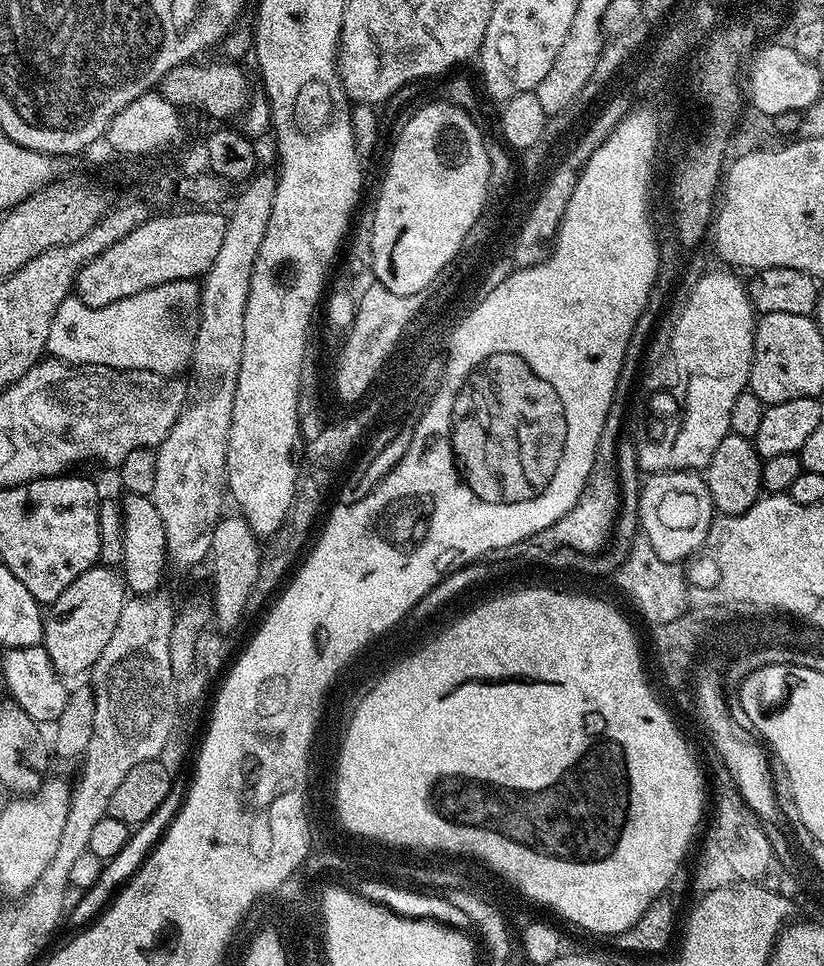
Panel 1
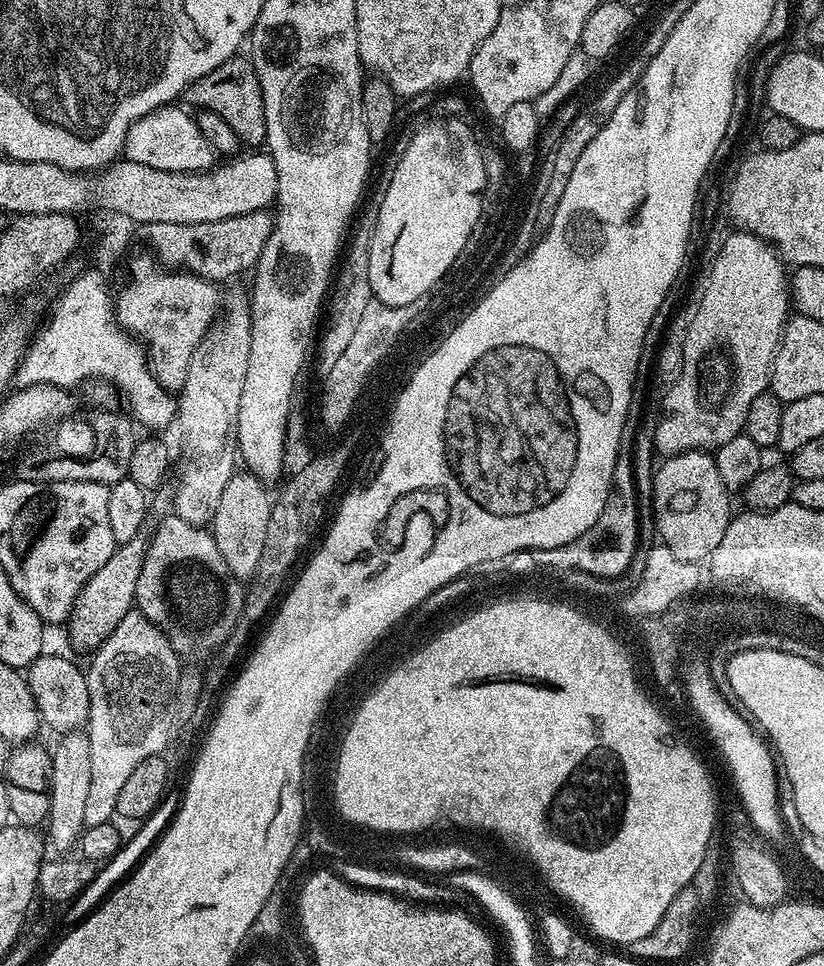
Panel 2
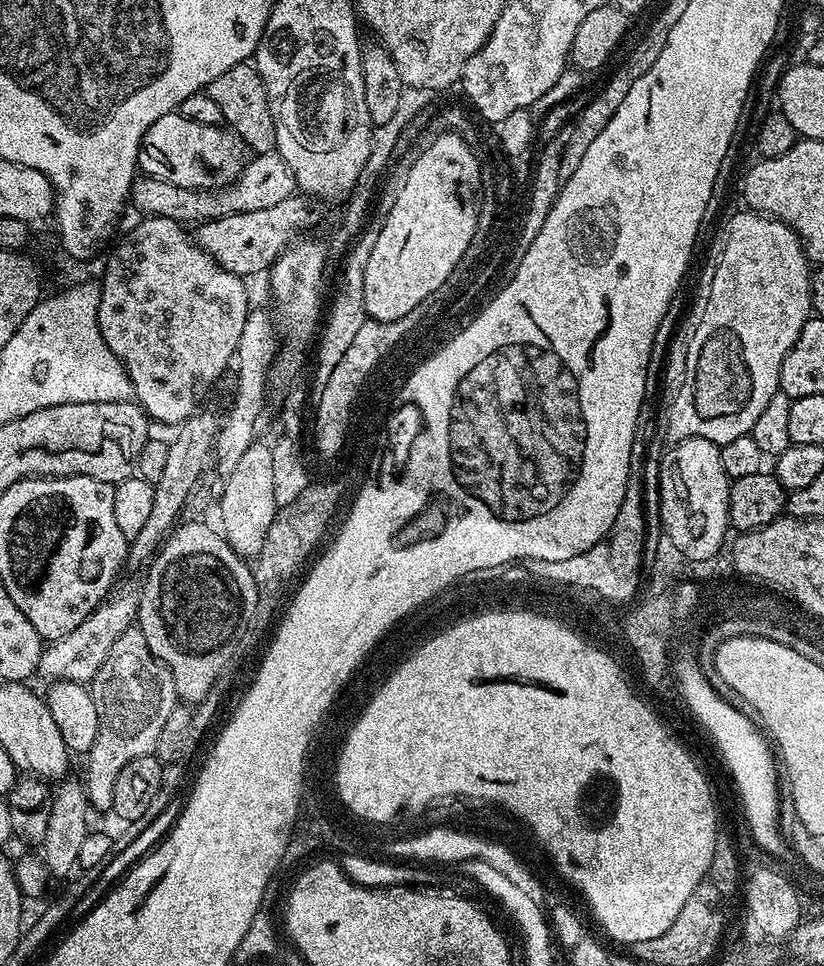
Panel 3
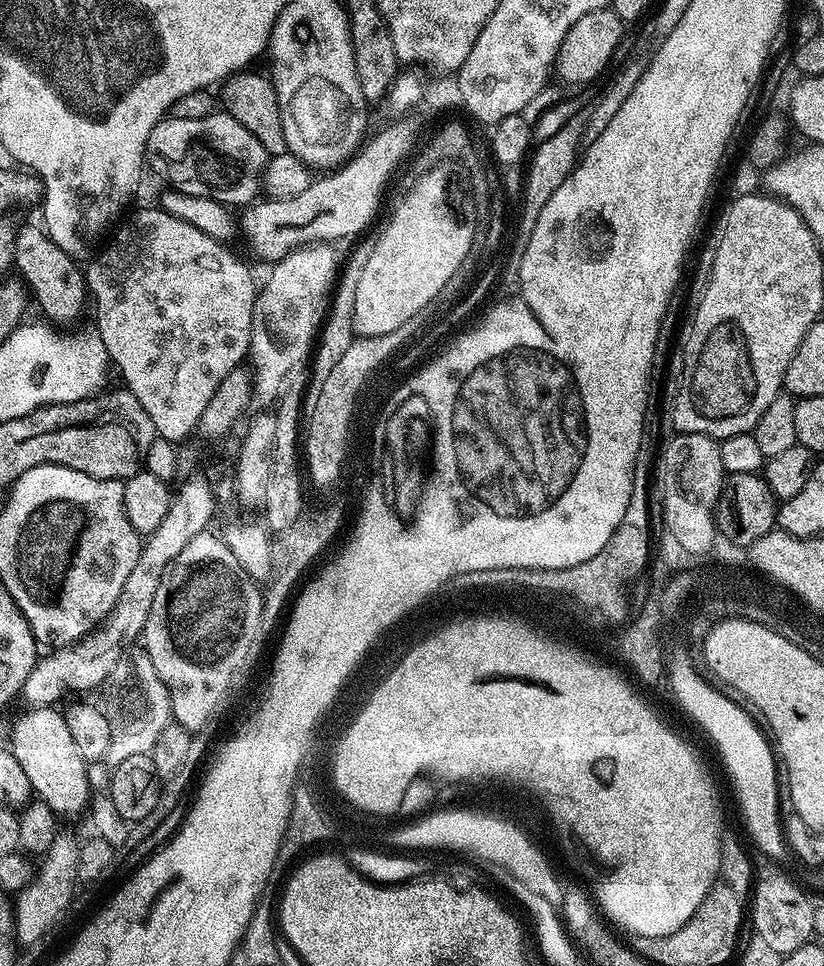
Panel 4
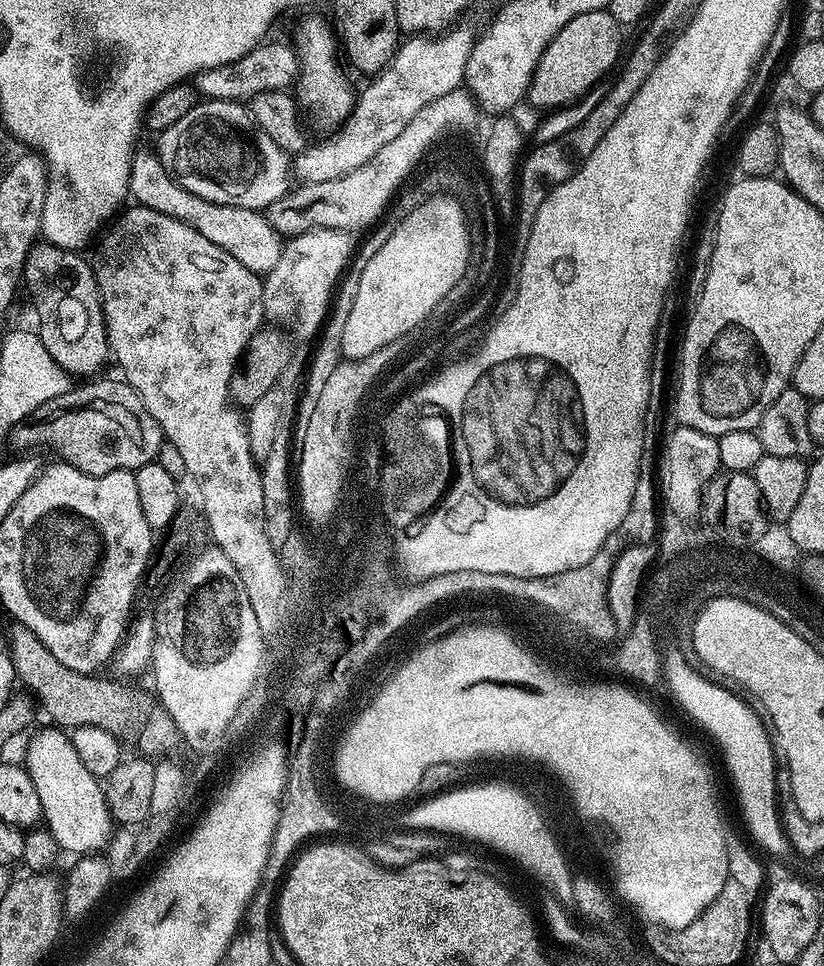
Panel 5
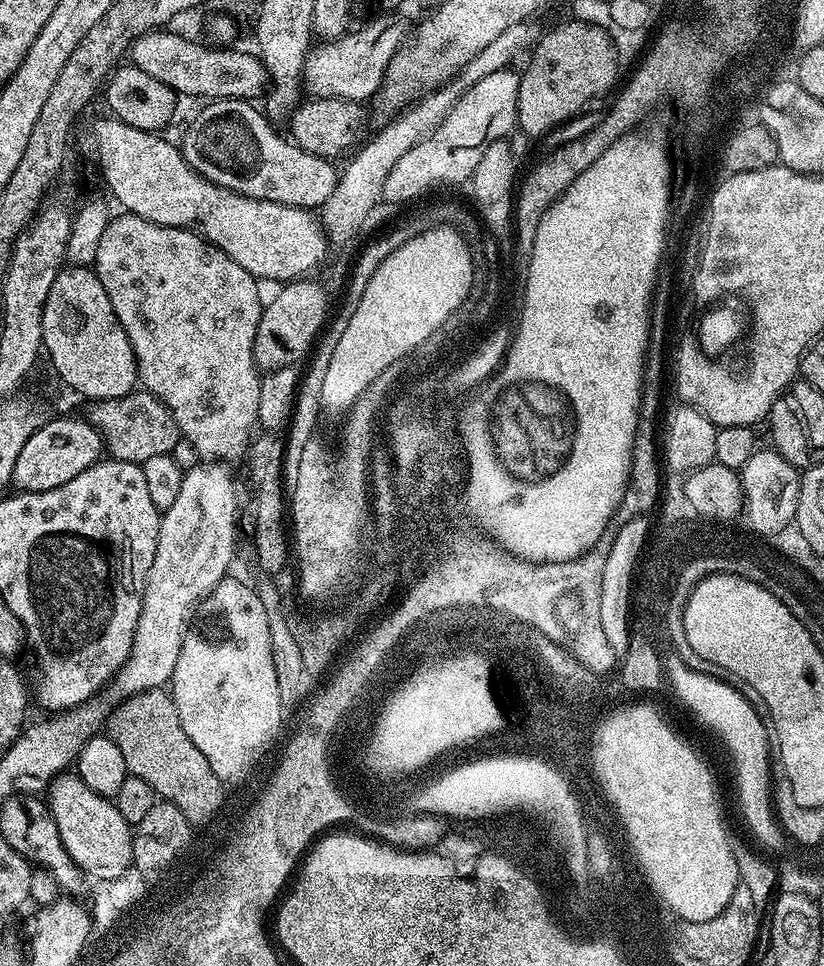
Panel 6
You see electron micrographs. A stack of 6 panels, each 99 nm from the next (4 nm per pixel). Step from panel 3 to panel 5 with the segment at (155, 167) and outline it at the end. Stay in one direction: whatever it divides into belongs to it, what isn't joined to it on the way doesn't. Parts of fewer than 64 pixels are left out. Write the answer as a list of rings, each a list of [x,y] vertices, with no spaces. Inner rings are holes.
[[[205,99],[203,102],[197,102],[188,114],[183,115],[168,129],[161,131],[158,138],[158,155],[162,166],[176,183],[190,190],[190,194],[198,194],[198,198],[226,206],[266,210],[290,191],[289,153],[280,149],[274,139],[259,127],[253,116],[253,109],[239,100]]]

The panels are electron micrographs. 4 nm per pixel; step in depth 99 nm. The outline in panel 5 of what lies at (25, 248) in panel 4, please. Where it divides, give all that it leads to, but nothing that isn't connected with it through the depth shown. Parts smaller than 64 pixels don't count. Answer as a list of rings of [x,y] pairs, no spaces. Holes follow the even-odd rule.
[[[37,242],[24,264],[23,283],[36,299],[36,316],[40,319],[38,335],[46,350],[50,350],[50,358],[69,377],[92,378],[104,363],[109,363],[110,347],[98,282],[91,263],[80,256],[83,255],[79,251],[70,248]]]

